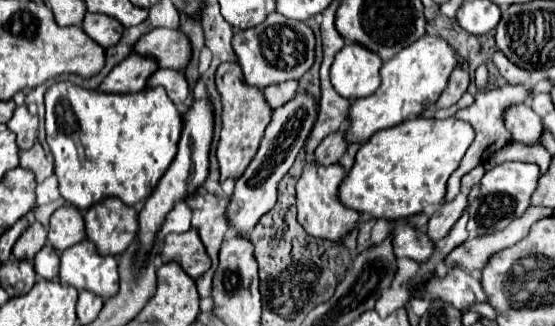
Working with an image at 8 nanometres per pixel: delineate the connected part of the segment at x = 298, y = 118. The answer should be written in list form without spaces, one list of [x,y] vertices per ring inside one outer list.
[[[297,92],[285,106],[273,110],[273,118],[265,130],[265,136],[261,140],[261,146],[247,166],[245,174],[235,182],[235,194],[229,202],[227,218],[235,232],[249,234],[253,226],[259,222],[259,218],[269,212],[277,202],[277,184],[281,178],[289,172],[293,166],[299,150],[305,146],[315,122],[317,122],[317,100],[307,92]]]

